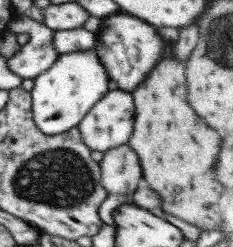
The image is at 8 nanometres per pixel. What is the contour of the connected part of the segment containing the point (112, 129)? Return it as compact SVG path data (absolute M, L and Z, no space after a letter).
M109 90L79 122L83 143L90 151L105 153L127 144L133 133L135 107L129 93Z

